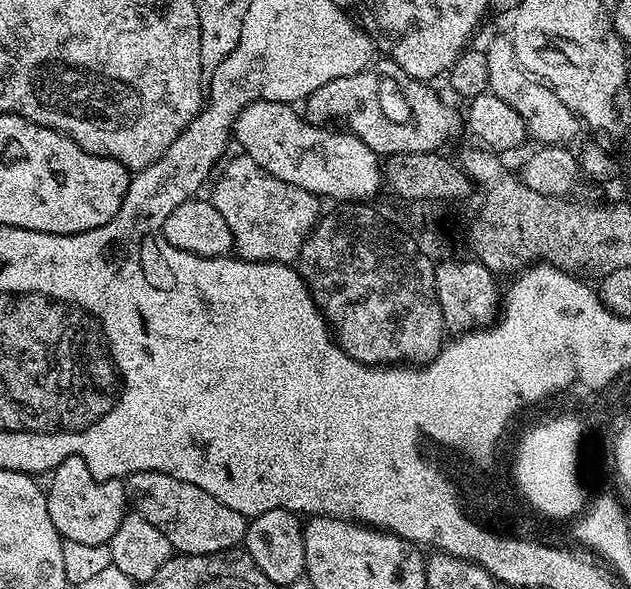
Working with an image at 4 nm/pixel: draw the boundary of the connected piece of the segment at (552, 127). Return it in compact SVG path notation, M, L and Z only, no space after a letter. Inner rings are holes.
M510 38L495 39L485 47L489 61L489 91L490 94L501 97L505 105L517 109L527 122L527 134L539 145L567 145L570 139L581 128L580 120L575 112L563 104L554 90L546 82L536 81L528 72L519 66L515 60L515 50L511 47ZM535 82L535 83L534 83Z

